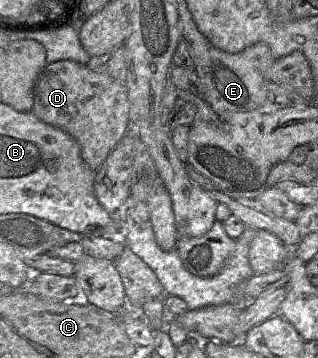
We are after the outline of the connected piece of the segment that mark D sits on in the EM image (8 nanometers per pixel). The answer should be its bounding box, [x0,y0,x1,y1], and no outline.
[31,60,129,171]

